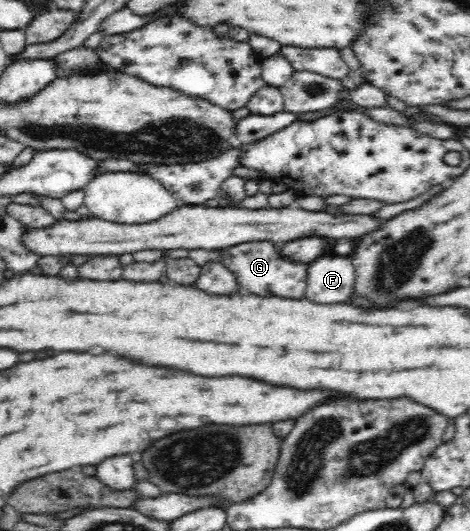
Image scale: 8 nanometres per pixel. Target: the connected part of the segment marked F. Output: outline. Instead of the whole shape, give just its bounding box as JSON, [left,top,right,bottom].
[305,254,355,304]

